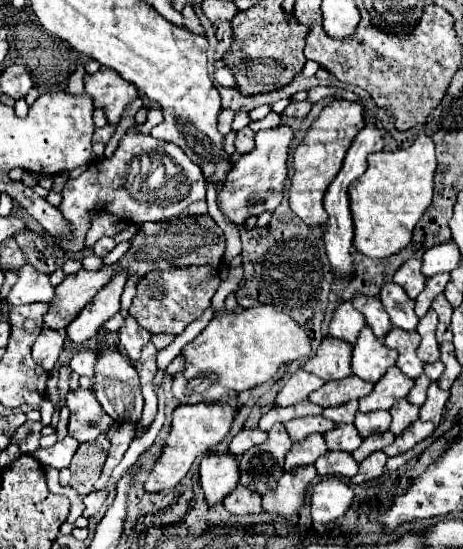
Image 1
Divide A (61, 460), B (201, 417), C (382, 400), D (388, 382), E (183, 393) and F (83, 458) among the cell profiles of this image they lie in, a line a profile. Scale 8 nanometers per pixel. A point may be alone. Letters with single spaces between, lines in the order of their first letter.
A
B
C D
E
F

